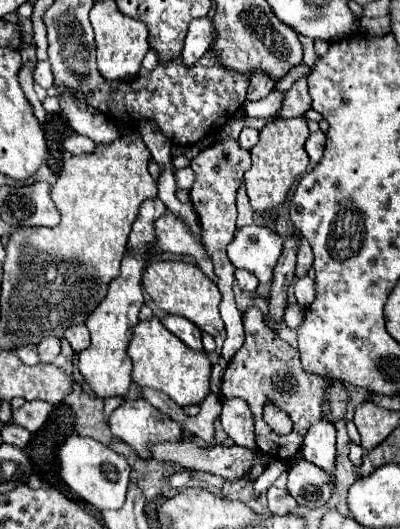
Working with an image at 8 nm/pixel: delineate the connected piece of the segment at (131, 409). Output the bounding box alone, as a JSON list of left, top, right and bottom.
[109,400,181,458]

